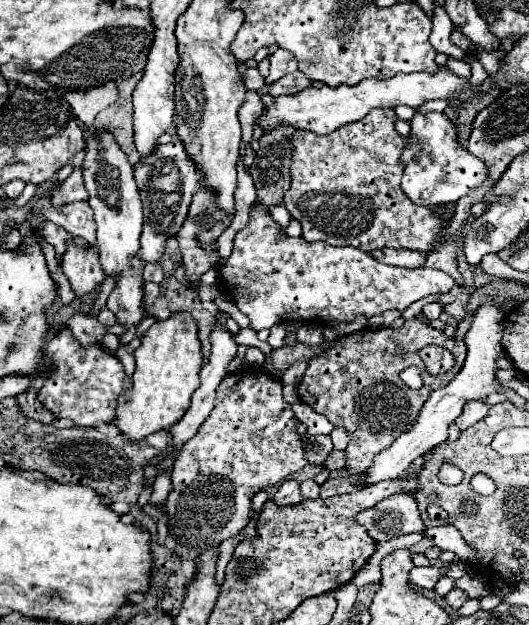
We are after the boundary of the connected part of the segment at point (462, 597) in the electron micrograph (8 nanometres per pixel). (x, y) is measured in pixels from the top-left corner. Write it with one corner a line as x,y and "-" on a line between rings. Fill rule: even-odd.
454,588
454,590
446,596
446,602
448,602
452,608
460,608
466,600
468,600
468,594
466,594
464,590
460,590
460,588

